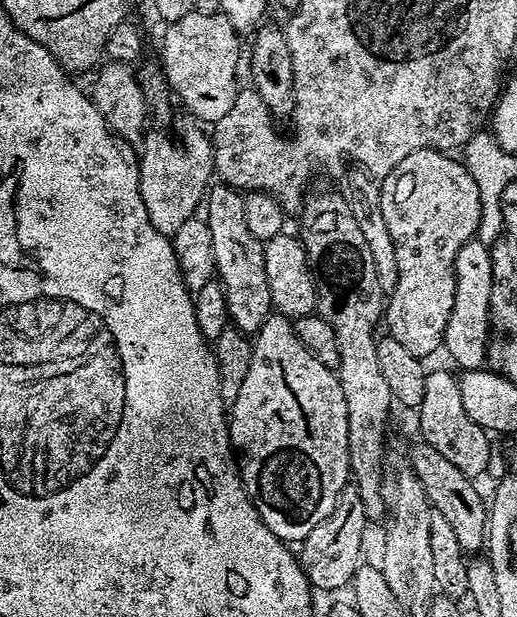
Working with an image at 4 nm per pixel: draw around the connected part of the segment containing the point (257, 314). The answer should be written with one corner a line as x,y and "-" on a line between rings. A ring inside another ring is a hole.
216,184
207,191
206,206
207,202
206,221
216,265
215,277
224,285
231,325
243,330
245,335
255,335
269,314
273,313
270,284
266,280
264,243
250,233
250,228
246,228
246,212
242,212
244,194
241,191
232,186

